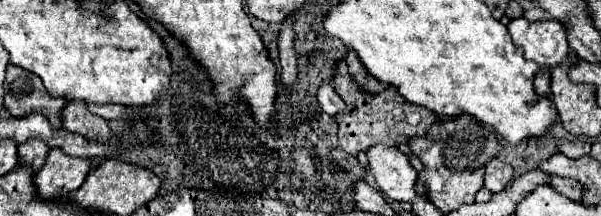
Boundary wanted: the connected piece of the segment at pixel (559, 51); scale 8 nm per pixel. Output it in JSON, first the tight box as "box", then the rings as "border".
{"box":[508,17,570,97],"border":[[[524,17],[512,19],[508,23],[508,33],[514,45],[524,49],[524,57],[540,65],[534,87],[540,97],[550,93],[552,69],[570,55],[566,41],[566,27],[562,23],[548,21],[528,21]]]}

